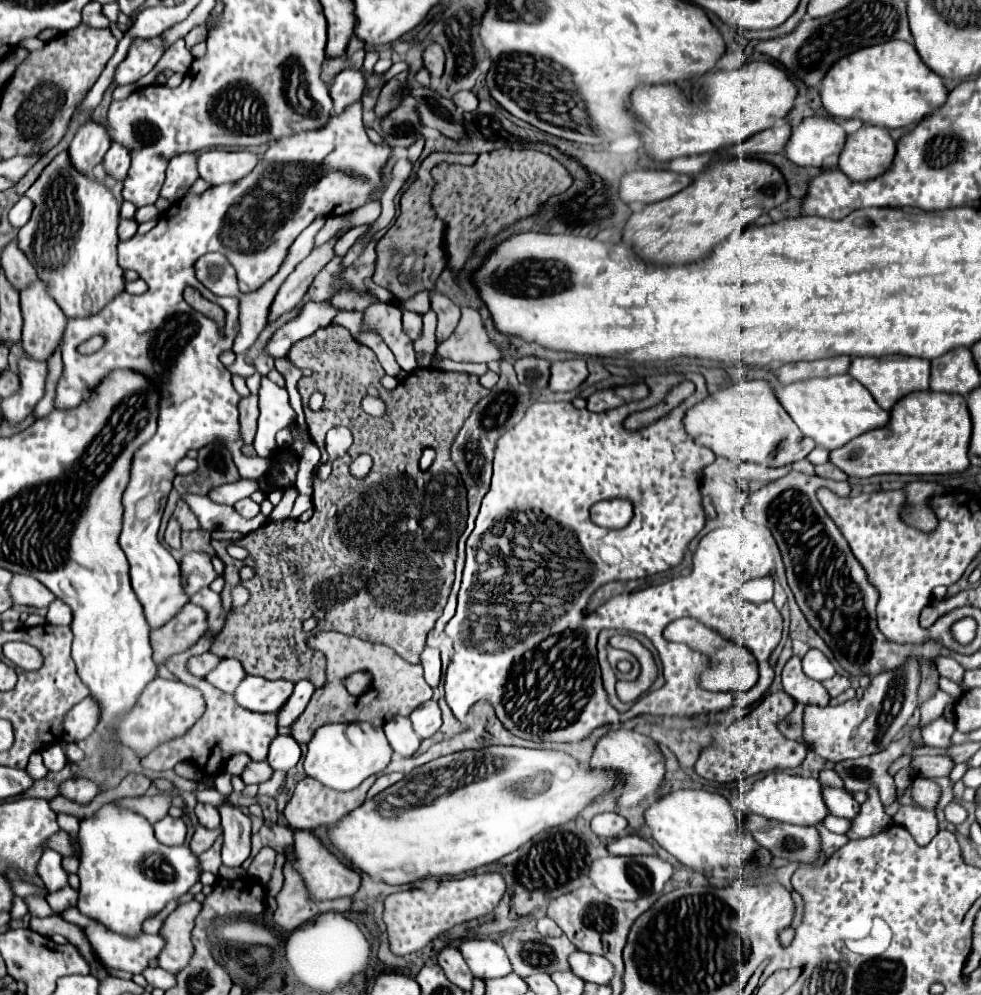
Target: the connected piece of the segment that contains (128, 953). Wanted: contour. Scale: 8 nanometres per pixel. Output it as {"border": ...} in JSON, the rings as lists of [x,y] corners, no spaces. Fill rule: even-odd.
{"border":[[[76,908],[66,910],[66,914],[64,914],[62,918],[68,920],[68,922],[74,922],[74,924],[78,924],[78,926],[82,926],[82,928],[86,930],[86,936],[88,936],[88,940],[90,940],[90,944],[92,944],[96,956],[102,960],[104,966],[112,968],[112,970],[140,974],[148,968],[148,962],[160,954],[160,950],[162,950],[162,946],[164,946],[164,942],[162,942],[162,938],[160,938],[158,934],[156,934],[156,936],[150,936],[150,934],[140,932],[138,936],[128,938],[128,936],[124,936],[124,934],[116,934],[116,932],[108,930],[104,924],[100,924],[100,922],[88,918],[88,916],[84,916],[84,914],[82,914],[80,910],[76,910]]]}

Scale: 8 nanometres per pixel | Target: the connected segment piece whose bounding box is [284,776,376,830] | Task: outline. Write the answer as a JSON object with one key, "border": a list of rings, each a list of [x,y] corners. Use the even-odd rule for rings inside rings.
{"border":[[[370,776],[358,788],[354,788],[350,792],[334,792],[334,790],[322,786],[320,782],[316,782],[314,778],[304,778],[296,784],[296,790],[294,790],[292,798],[288,800],[288,804],[284,808],[284,816],[286,816],[286,820],[290,822],[292,828],[312,830],[312,828],[318,828],[318,826],[334,826],[338,822],[338,818],[350,814],[352,810],[356,810],[358,806],[364,804],[366,792],[374,784],[374,780],[376,780],[376,776]]]}

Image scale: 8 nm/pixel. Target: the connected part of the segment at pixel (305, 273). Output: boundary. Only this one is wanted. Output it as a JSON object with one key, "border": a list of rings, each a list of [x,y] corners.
{"border":[[[338,232],[332,240],[328,240],[322,246],[316,246],[312,250],[312,254],[308,258],[304,258],[296,270],[286,278],[286,282],[280,286],[272,306],[270,306],[270,314],[268,314],[268,322],[278,320],[282,314],[290,312],[292,308],[296,308],[300,304],[300,300],[304,298],[304,294],[308,292],[314,276],[334,258],[334,244],[336,240],[342,236],[342,232]]]}

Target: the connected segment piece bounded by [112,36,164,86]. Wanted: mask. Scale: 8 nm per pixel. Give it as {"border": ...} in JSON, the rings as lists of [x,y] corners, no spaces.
{"border":[[[160,36],[150,38],[150,40],[140,39],[138,42],[132,42],[126,58],[116,66],[112,84],[124,86],[124,84],[132,84],[140,80],[144,74],[148,74],[156,66],[162,54],[164,54],[164,48],[162,48]]]}

